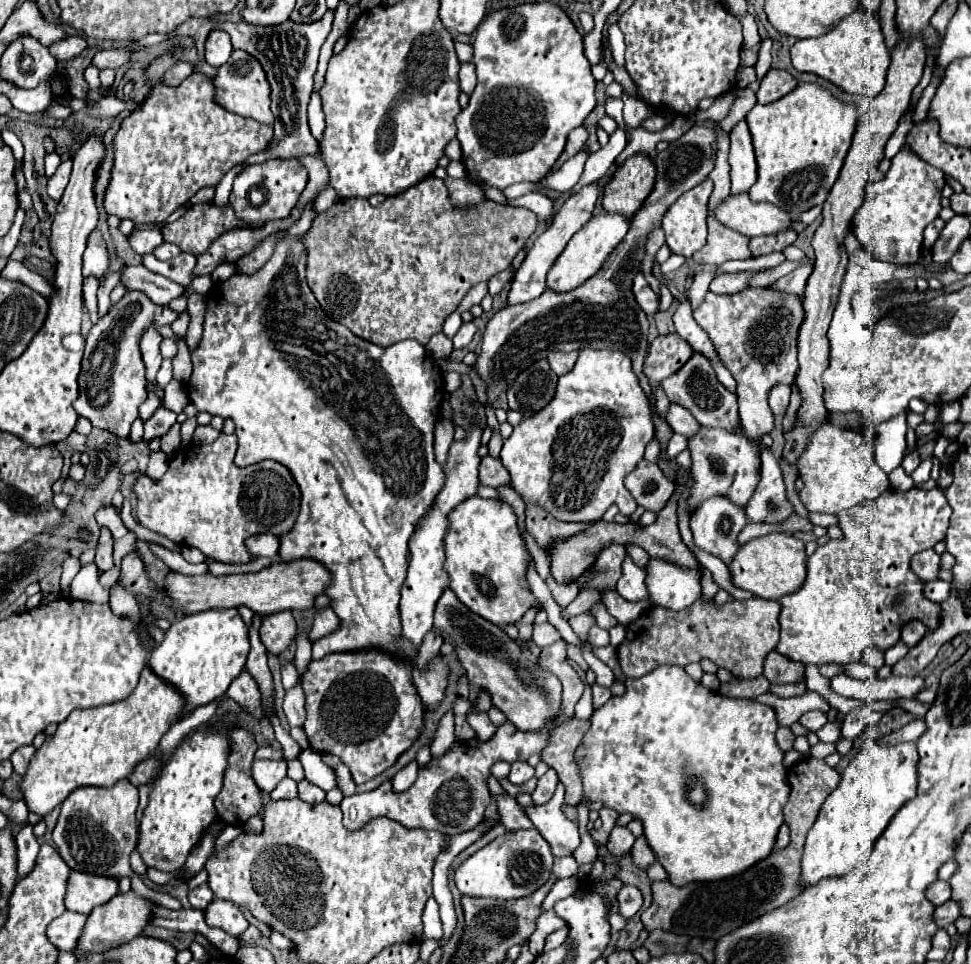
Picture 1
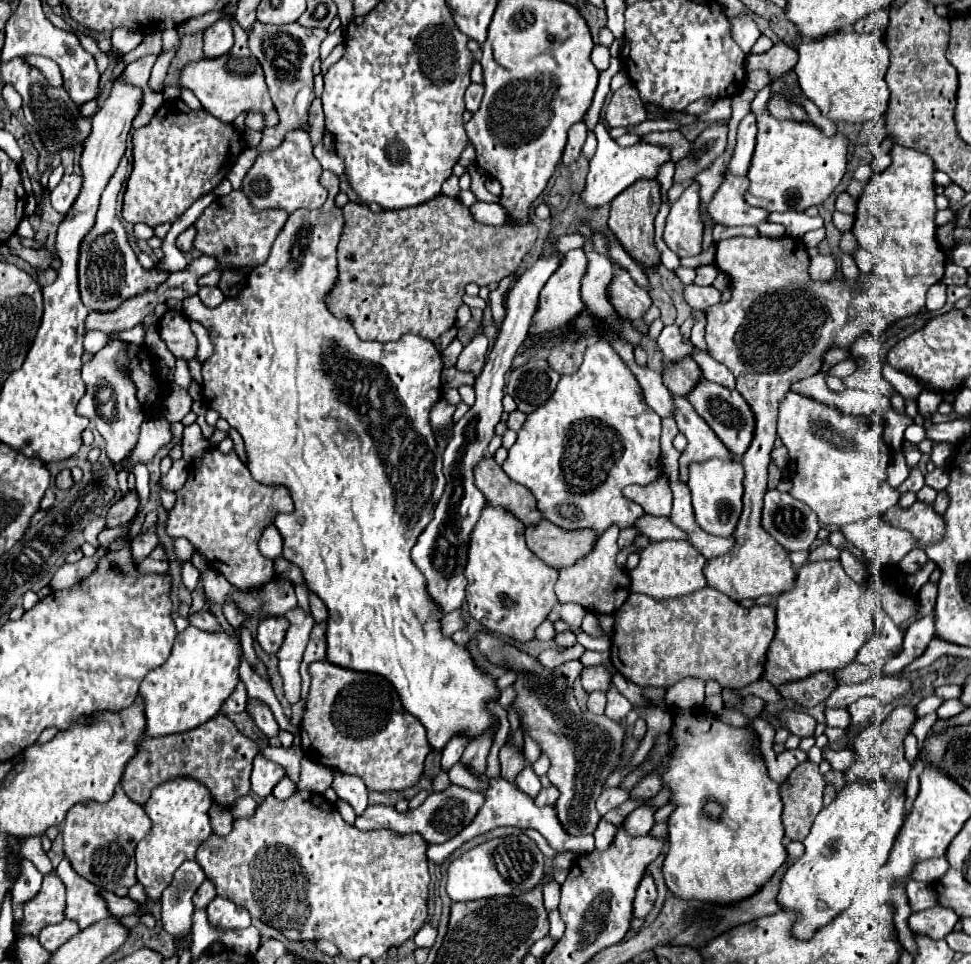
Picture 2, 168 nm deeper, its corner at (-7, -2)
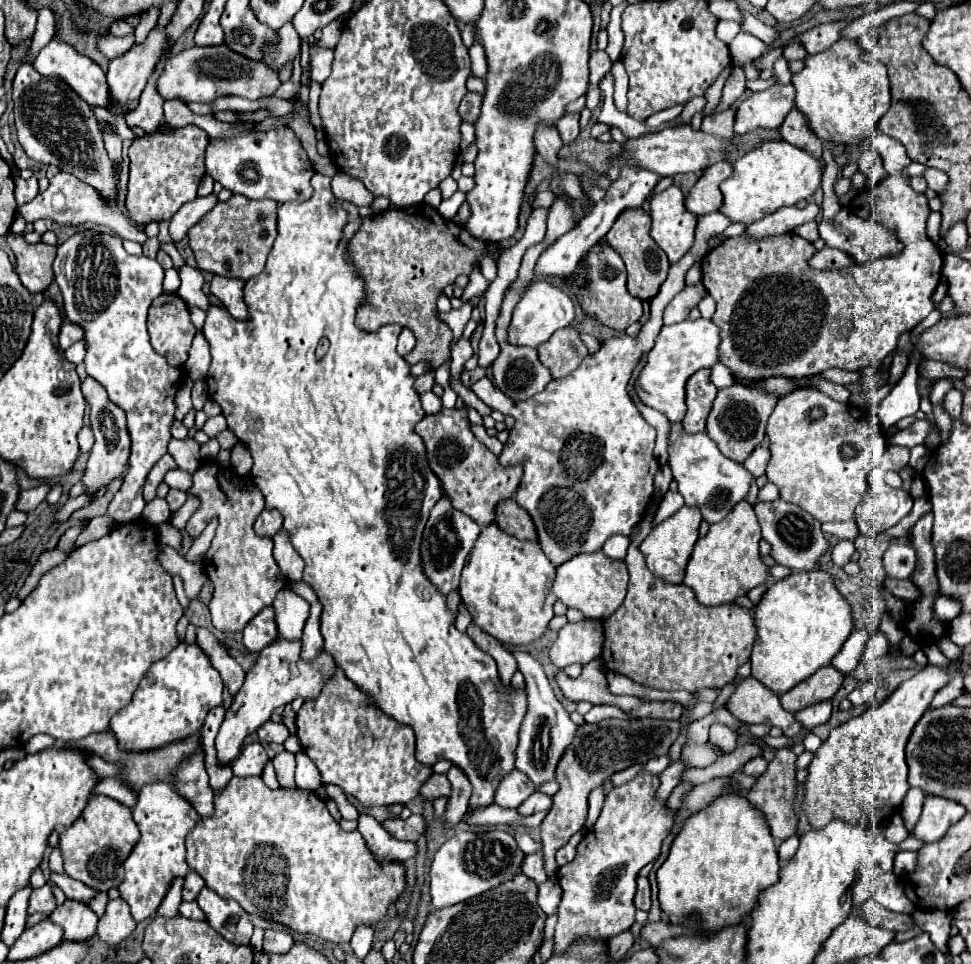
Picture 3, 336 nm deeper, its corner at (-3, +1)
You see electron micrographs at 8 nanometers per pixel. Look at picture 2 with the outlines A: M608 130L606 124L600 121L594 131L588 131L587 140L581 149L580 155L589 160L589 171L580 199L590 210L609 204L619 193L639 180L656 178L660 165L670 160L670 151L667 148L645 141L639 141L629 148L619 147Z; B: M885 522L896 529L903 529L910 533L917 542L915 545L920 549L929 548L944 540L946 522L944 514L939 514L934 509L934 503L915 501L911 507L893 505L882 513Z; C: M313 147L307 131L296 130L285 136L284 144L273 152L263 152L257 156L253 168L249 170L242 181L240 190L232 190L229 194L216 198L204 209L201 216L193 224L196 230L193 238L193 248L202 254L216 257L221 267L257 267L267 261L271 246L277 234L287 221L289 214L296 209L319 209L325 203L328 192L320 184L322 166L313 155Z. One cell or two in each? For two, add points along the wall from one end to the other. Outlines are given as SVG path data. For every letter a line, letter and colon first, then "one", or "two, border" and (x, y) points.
A: two, border (594, 131), (597, 145), (589, 161)
B: one
C: two, border (240, 189), (256, 210), (278, 208), (288, 214)

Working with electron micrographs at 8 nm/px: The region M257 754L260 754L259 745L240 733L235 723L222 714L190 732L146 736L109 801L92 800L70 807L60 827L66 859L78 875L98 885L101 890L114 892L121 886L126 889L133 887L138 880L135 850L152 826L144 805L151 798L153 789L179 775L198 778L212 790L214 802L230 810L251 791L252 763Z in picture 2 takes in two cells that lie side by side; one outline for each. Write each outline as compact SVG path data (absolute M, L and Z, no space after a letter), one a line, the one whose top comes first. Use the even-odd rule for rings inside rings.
M217 714L190 732L174 733L172 736L146 736L123 772L120 784L126 796L144 806L151 798L153 789L162 782L179 775L194 777L209 786L214 802L230 810L251 791L252 763L257 754L260 754L259 745L240 733L229 717Z
M121 784L115 788L109 801L101 803L86 801L70 807L63 820L64 854L69 859L73 870L101 890L114 892L118 887L128 889L137 883L135 850L137 844L146 837L151 829L144 806L126 796Z

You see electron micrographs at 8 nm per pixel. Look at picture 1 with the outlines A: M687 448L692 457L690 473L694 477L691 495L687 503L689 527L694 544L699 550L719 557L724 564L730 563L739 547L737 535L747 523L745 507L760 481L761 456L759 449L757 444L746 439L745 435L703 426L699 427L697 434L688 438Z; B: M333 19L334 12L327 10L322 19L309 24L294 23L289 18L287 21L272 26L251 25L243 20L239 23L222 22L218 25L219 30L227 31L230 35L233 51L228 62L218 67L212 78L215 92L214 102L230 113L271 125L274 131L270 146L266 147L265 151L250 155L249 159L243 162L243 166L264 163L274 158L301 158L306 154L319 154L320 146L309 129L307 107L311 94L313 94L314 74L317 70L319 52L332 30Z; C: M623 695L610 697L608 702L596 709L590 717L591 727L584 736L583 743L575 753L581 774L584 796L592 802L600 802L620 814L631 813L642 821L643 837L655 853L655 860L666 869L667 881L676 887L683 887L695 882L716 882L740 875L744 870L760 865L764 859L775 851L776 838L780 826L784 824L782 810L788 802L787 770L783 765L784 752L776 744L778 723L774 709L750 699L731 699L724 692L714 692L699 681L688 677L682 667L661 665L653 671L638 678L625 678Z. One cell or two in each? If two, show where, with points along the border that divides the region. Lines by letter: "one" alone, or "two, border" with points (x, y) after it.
A: two, border (744, 508), (725, 495), (715, 494), (700, 501), (688, 511)
B: two, border (233, 50), (246, 50), (261, 66), (270, 89), (273, 125)
C: one

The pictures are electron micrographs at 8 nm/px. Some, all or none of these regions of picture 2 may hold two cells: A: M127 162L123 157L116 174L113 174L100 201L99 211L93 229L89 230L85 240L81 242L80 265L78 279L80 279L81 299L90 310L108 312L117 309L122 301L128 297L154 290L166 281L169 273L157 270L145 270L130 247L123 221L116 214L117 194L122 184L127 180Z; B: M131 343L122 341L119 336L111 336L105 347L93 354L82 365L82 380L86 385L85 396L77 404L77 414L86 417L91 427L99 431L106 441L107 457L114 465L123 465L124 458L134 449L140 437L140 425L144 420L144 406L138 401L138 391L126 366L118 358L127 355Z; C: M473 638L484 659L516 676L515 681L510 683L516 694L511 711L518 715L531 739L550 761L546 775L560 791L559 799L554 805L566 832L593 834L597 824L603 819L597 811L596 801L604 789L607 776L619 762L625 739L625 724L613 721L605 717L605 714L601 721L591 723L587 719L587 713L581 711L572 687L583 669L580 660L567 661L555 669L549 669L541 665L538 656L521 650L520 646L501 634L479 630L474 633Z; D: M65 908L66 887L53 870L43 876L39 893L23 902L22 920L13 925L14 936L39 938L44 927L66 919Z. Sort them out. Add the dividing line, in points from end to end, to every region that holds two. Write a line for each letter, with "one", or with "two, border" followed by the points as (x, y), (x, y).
A: one
B: one
C: one
D: one

